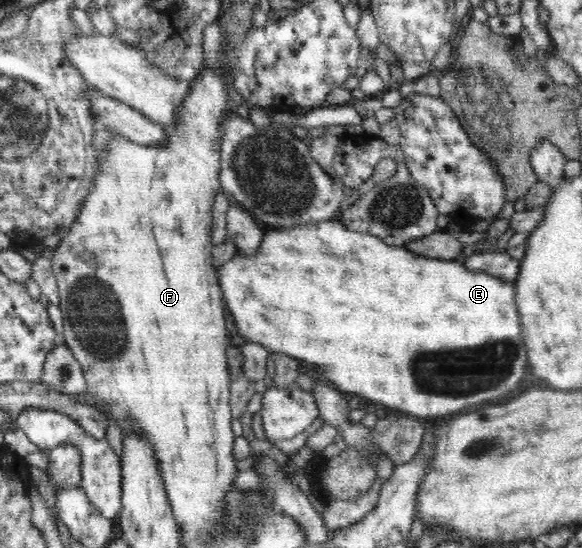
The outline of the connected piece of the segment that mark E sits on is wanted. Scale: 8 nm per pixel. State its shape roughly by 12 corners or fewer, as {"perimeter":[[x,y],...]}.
{"perimeter":[[349,231],[216,269],[246,341],[416,418],[508,399],[515,285]]}

